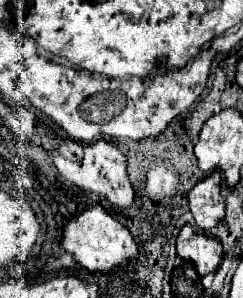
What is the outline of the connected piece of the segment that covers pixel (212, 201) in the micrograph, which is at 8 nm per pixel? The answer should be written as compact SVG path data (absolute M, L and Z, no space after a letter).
M220 173L196 183L188 193L188 209L200 229L212 229L224 219L224 197L220 195Z

